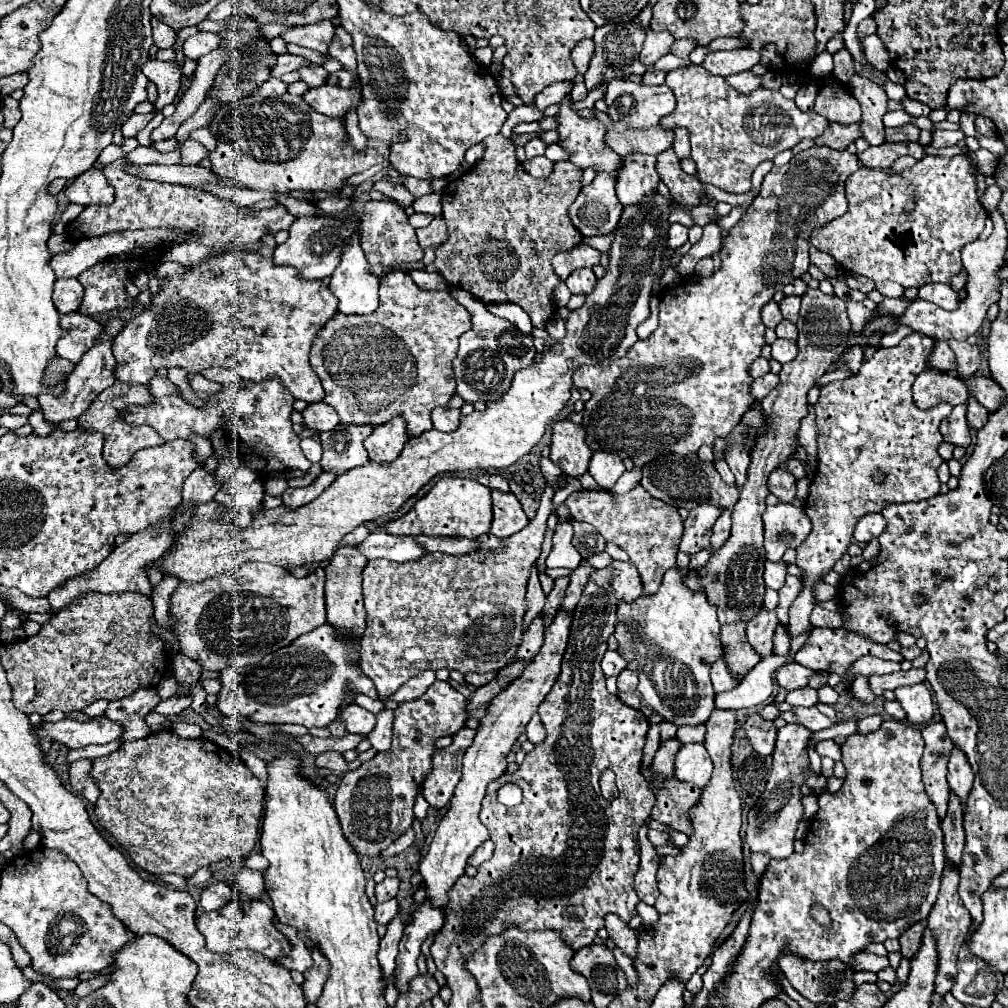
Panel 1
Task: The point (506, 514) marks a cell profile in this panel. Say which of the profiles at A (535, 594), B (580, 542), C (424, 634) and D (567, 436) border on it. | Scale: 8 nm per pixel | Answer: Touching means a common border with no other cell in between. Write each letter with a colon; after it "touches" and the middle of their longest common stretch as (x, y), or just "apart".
A: apart
B: apart
C: touches (510, 535)
D: apart

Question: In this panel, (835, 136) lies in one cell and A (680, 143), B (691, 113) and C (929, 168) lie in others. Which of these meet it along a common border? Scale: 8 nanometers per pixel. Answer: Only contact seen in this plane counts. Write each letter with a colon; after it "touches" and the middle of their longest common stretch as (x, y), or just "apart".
A: apart
B: touches (822, 132)
C: apart

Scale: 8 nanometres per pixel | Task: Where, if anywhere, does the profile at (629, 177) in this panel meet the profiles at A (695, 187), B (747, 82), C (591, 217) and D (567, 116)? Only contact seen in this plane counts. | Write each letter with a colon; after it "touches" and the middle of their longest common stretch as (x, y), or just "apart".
A: touches (655, 169)
B: apart
C: touches (616, 195)
D: touches (621, 168)

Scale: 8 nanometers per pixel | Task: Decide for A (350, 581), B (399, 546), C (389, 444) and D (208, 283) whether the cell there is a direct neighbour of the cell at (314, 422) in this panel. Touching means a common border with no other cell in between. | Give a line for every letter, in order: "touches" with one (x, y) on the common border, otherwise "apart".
A: apart
B: apart
C: apart
D: touches (316, 401)

